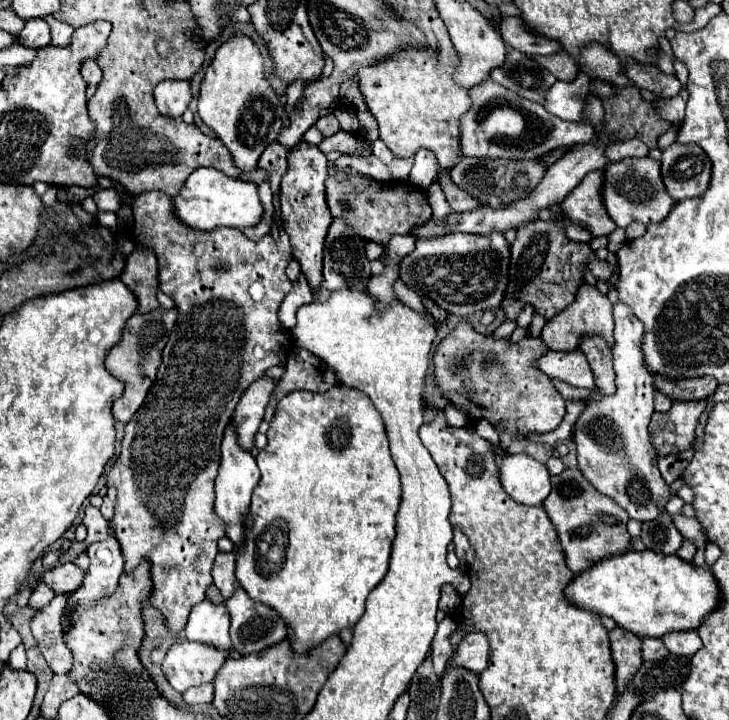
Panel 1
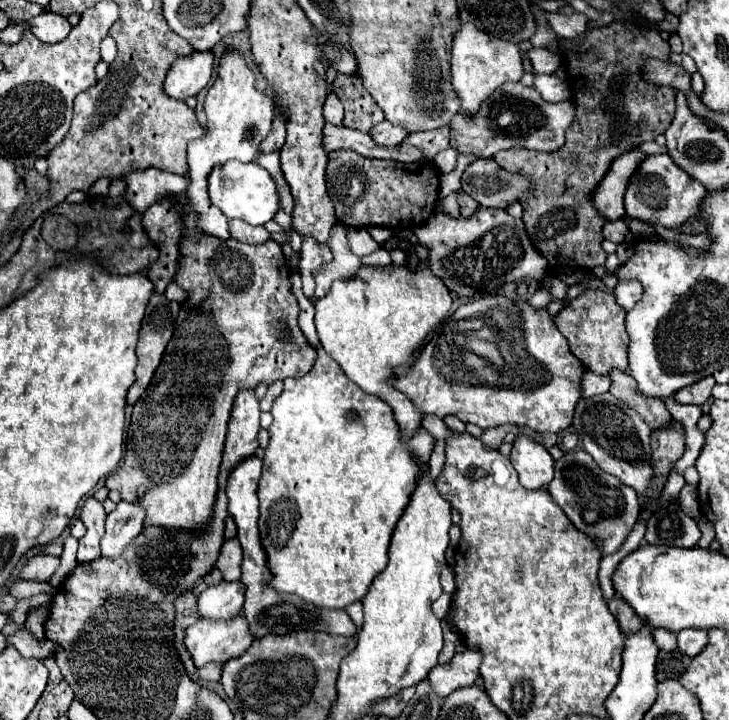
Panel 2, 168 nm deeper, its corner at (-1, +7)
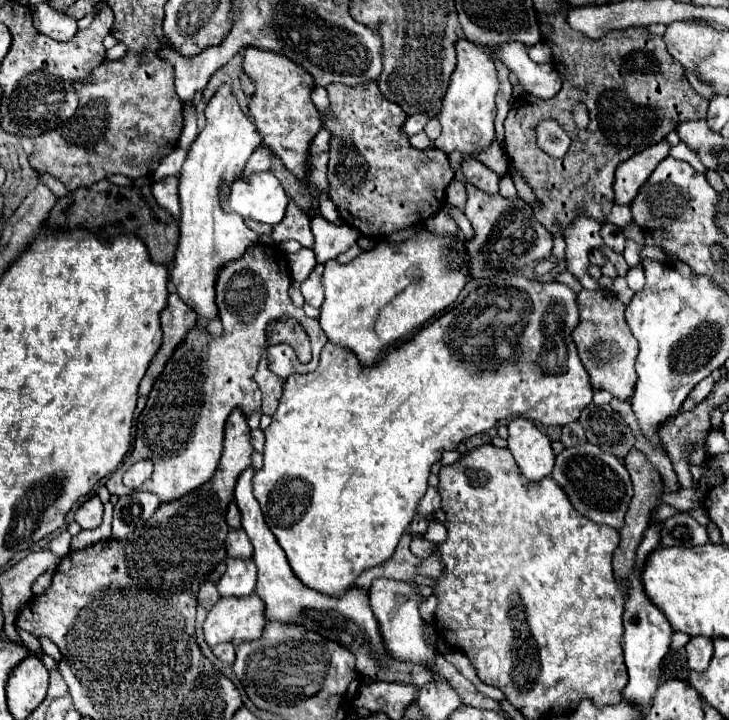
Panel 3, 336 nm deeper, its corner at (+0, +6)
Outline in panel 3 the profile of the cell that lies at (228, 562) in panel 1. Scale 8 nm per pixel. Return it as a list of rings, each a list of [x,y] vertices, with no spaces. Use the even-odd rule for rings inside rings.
[[[230,529],[226,537],[226,557],[232,557],[232,559],[250,559],[252,557],[252,545],[246,533],[242,533],[242,529]]]

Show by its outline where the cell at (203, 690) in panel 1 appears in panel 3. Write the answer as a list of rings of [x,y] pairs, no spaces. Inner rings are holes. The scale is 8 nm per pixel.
[[[220,643],[220,645],[216,645],[212,649],[212,653],[224,665],[232,665],[234,663],[234,647],[232,647],[232,643]]]

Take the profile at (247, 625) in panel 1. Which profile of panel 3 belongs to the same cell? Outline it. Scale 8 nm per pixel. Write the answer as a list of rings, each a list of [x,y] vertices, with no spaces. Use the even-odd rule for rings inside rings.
[[[248,467],[240,473],[234,499],[238,503],[238,509],[242,513],[242,529],[246,531],[248,539],[254,545],[254,563],[258,569],[258,583],[256,583],[256,595],[264,601],[264,615],[268,621],[280,621],[280,623],[294,623],[312,629],[314,633],[336,641],[344,649],[356,655],[356,667],[362,675],[378,677],[382,681],[396,681],[396,683],[406,683],[414,687],[422,687],[434,679],[430,669],[422,669],[416,665],[406,665],[406,663],[396,663],[388,657],[384,651],[376,619],[372,615],[372,609],[368,607],[368,591],[360,589],[350,589],[346,597],[322,597],[322,593],[314,593],[312,589],[306,589],[294,573],[290,573],[290,565],[286,565],[286,555],[274,541],[274,535],[264,523],[262,509],[252,493],[252,477],[254,469]]]

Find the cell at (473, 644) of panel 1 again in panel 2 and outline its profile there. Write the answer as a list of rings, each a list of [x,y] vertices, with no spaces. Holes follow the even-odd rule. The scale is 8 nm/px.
[[[467,650],[463,654],[455,654],[449,664],[435,666],[427,680],[439,698],[447,698],[451,692],[475,684],[479,676],[479,664],[481,652]]]

